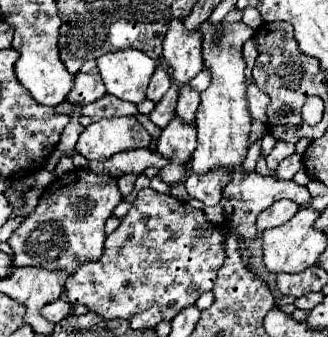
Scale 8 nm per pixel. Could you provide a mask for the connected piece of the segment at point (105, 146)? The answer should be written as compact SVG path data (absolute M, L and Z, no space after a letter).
M114 116L92 122L78 138L76 150L88 160L108 160L112 154L134 148L148 148L150 134L136 116Z

